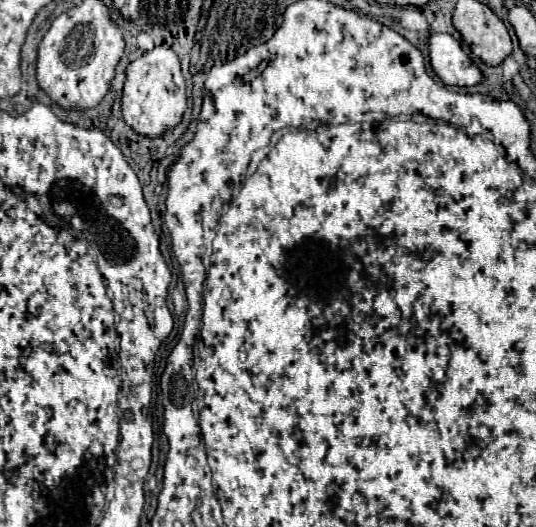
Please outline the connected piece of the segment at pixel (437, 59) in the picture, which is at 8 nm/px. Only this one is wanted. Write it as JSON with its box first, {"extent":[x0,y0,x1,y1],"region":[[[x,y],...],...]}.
{"extent":[429,33,483,87],"region":[[[435,33],[429,39],[429,57],[433,71],[445,85],[473,87],[483,81],[481,69],[461,49],[461,43],[449,33]]]}

